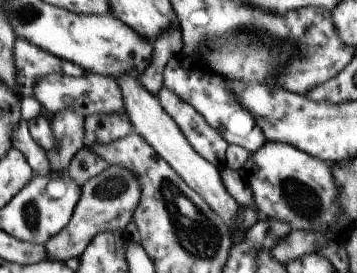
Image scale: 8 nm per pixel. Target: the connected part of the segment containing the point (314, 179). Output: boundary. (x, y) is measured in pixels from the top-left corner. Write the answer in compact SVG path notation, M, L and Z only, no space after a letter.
M266 142L249 154L238 173L248 185L261 217L286 223L290 230L320 231L340 218L340 205L336 203L338 187L332 181L330 165L330 162L314 159L291 145Z

